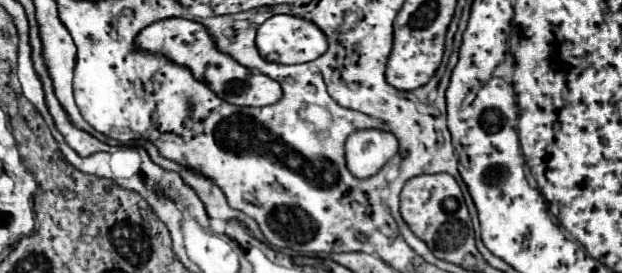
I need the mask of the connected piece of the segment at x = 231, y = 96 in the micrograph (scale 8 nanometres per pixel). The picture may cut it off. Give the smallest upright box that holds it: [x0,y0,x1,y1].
[135,19,283,107]

